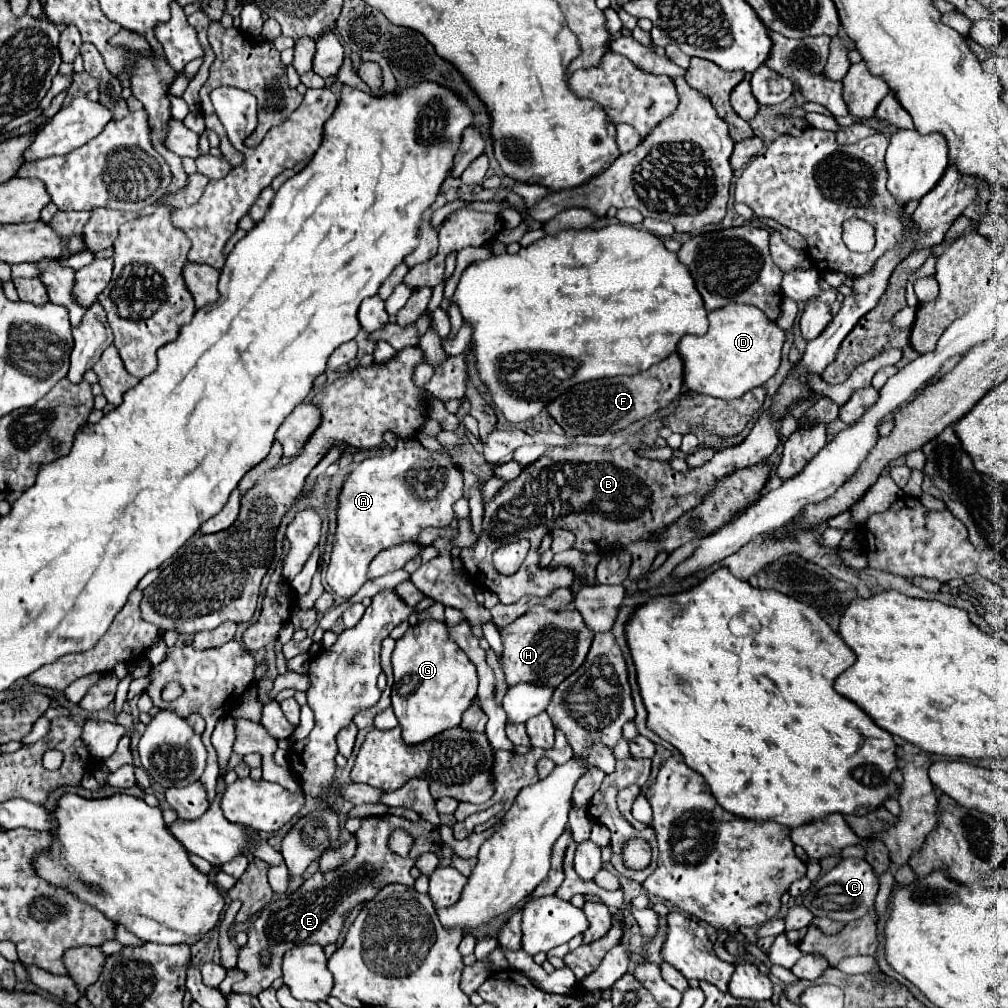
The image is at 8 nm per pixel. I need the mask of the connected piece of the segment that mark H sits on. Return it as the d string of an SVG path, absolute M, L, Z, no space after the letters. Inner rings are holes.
M573 604L561 610L535 606L507 628L501 628L501 640L505 648L499 660L505 670L507 684L531 682L557 686L583 664L593 642L593 632L585 626L583 616Z

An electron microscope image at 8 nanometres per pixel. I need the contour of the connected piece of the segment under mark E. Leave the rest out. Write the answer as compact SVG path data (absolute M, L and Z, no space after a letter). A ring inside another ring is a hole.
M389 814L363 818L361 828L357 830L357 838L359 838L357 852L351 860L347 860L345 864L341 864L335 870L327 870L327 872L315 870L313 876L309 876L295 892L267 904L261 910L261 914L257 916L257 920L253 920L247 926L249 940L239 950L239 964L237 964L237 968L241 972L245 972L245 980L235 984L233 992L259 996L265 988L269 988L273 984L273 980L281 978L281 960L289 948L295 948L295 946L301 946L307 942L315 942L321 946L335 944L339 938L339 932L345 924L345 918L349 916L349 912L355 906L369 902L383 886L389 884L389 880L393 880L393 882L409 880L409 870L413 868L415 860L425 852L439 854L441 844L443 844L437 826L433 826L425 820L411 822L411 820L405 820L399 816L389 816ZM395 828L405 828L415 838L415 846L411 848L407 858L399 858L397 854L393 854L387 848L387 838ZM263 948L269 948L273 952L273 962L267 968L259 962L259 952Z

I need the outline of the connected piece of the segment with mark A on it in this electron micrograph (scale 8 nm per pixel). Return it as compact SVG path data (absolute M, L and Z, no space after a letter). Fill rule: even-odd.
M399 440L395 450L379 456L365 458L357 468L353 468L339 492L339 508L337 508L337 532L335 542L327 566L327 584L335 594L343 598L351 598L357 590L367 582L367 568L371 560L385 548L415 542L417 534L423 528L445 528L453 520L453 504L463 496L463 474L461 470L451 466L451 458L455 458L457 448L445 448L443 454L431 452L419 444L419 440Z

